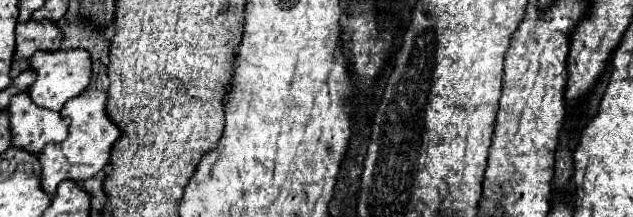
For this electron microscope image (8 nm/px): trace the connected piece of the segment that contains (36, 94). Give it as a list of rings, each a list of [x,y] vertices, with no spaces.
[[[85,49],[37,53],[29,59],[29,67],[35,71],[37,77],[27,93],[35,105],[51,109],[51,111],[61,111],[61,107],[69,99],[81,95],[85,91],[85,87],[89,85],[89,77],[91,77],[91,57],[89,57],[89,51],[85,51]]]

